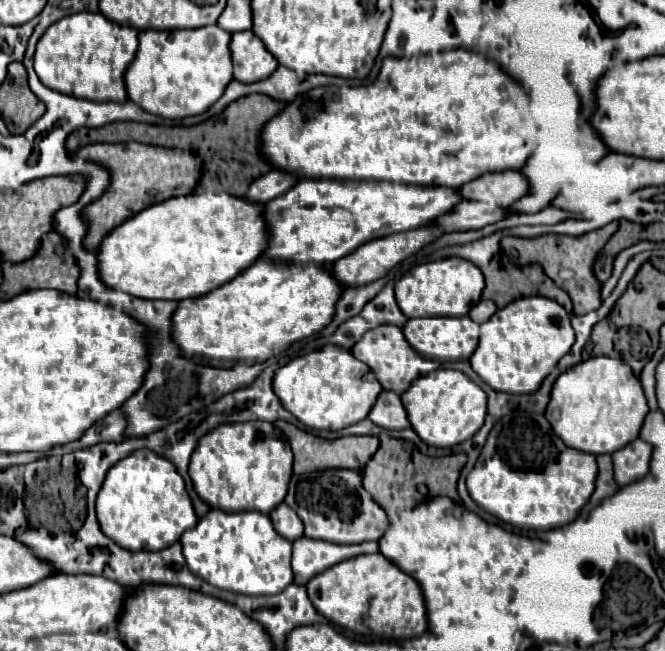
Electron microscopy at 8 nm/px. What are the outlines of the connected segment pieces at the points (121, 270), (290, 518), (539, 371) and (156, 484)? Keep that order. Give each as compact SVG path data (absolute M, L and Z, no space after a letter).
M203 193L171 197L169 201L143 209L133 219L125 221L103 239L99 249L99 273L105 285L117 287L141 299L189 299L209 293L243 269L253 265L265 251L265 223L261 221L265 203L249 201L245 197L231 197L227 193Z
M281 503L273 513L269 513L277 533L281 533L285 539L295 541L297 537L303 535L303 523L297 517L297 513L293 513L293 509L289 509L289 505Z
M523 297L509 303L503 309L497 309L495 315L481 325L479 347L471 355L473 371L495 391L503 393L535 393L543 379L553 371L563 355L569 353L575 341L575 333L571 327L571 315L555 301L547 297Z
M139 449L109 469L97 497L97 519L105 535L131 551L165 549L199 521L175 465L149 449Z

